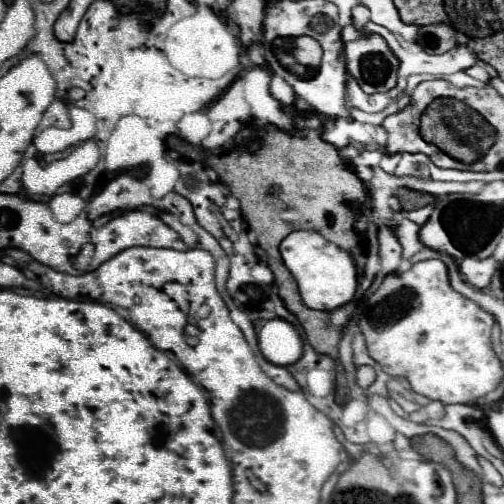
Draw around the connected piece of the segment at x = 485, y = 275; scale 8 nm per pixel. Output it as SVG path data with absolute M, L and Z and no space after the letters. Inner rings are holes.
M467 257L461 261L461 273L465 275L465 279L469 283L473 283L475 287L487 287L493 273L499 269L497 261L493 257L487 259L475 259L475 257Z

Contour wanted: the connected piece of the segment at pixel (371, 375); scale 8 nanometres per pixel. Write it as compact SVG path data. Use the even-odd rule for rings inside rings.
M359 367L357 369L357 383L361 389L367 389L375 381L375 369L373 367Z

